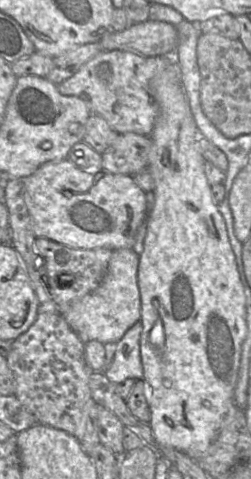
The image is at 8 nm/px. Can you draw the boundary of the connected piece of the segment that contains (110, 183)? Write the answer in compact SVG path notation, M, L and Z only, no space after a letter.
M70 159L44 163L33 174L23 178L23 190L35 238L46 238L73 249L133 248L136 234L147 217L146 193L132 176L105 170L91 173Z

